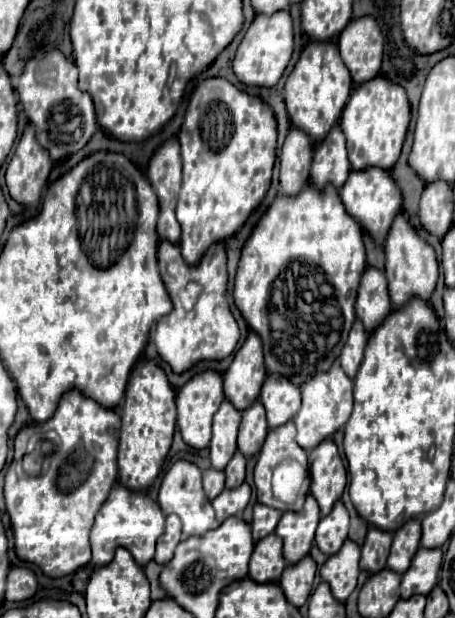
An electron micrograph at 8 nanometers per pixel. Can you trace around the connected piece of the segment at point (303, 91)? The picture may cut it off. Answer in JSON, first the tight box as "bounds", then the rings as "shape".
{"bounds":[285,41,353,141],"shape":[[[309,41],[285,83],[285,103],[291,125],[303,129],[315,141],[321,141],[329,133],[331,125],[339,121],[351,89],[353,81],[339,57],[337,45],[331,41]]]}

